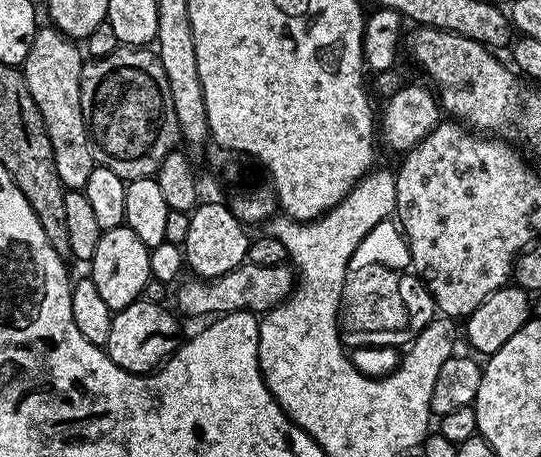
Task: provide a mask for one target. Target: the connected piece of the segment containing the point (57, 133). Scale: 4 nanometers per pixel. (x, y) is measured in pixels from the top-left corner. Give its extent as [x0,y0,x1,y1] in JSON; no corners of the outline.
[22,27,97,191]

